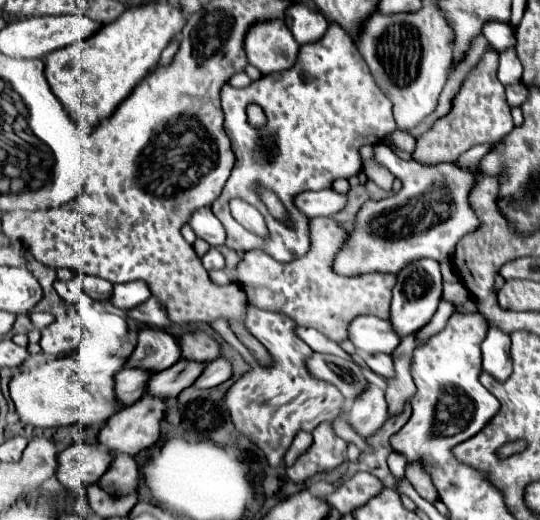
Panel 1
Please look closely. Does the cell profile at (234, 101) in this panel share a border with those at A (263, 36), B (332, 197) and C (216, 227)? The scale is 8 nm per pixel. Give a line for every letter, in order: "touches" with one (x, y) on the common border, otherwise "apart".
A: touches (289, 67)
B: touches (305, 191)
C: touches (220, 223)

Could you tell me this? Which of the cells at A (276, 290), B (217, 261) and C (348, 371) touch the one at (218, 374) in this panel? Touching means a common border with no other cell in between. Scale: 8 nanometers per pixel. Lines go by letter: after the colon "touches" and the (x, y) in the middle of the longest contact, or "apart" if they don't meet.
A: apart
B: apart
C: apart

